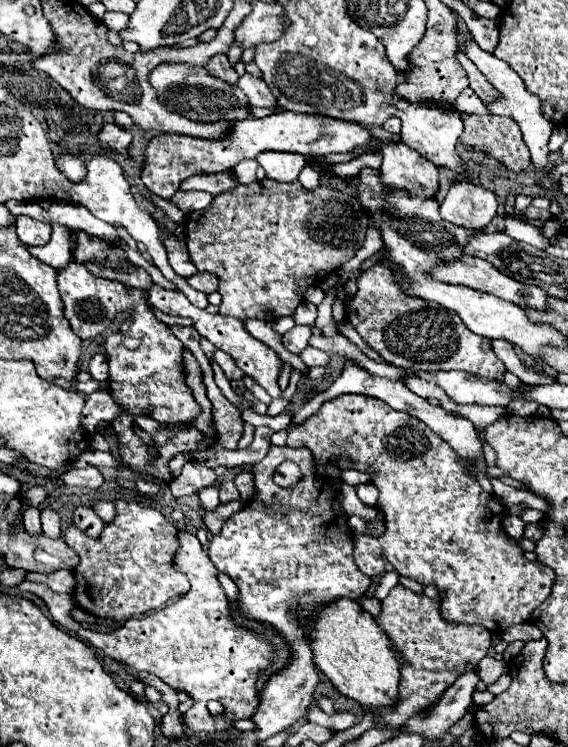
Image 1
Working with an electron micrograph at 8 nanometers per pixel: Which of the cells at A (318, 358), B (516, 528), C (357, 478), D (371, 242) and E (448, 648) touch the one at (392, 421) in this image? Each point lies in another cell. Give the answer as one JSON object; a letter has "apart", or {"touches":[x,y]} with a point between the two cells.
{"A":"apart","B":{"touches":[504,529]},"C":{"touches":[359,471]},"D":"apart","E":{"touches":[468,623]}}

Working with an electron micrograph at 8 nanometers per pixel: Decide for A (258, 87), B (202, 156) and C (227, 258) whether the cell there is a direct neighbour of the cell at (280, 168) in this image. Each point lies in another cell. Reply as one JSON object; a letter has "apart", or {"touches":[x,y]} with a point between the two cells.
{"A":"apart","B":{"touches":[282,151]},"C":{"touches":[280,181]}}

